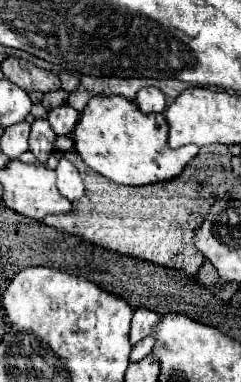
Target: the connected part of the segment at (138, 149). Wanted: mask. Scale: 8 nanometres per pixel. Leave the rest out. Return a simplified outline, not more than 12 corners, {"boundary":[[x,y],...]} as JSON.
{"boundary":[[92,96],[74,126],[86,166],[126,186],[172,180],[198,154],[166,118]]}

